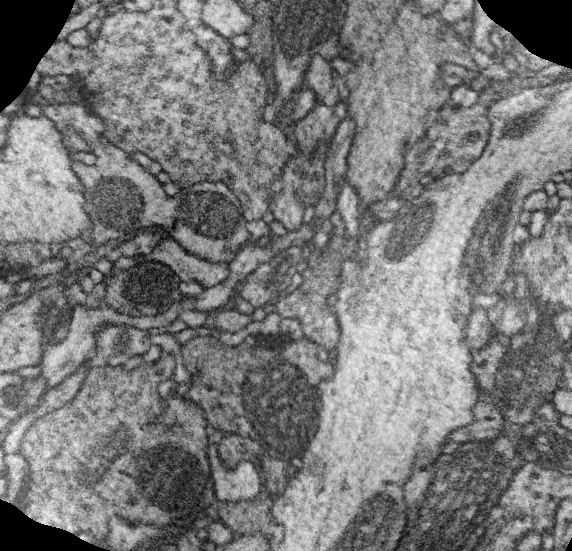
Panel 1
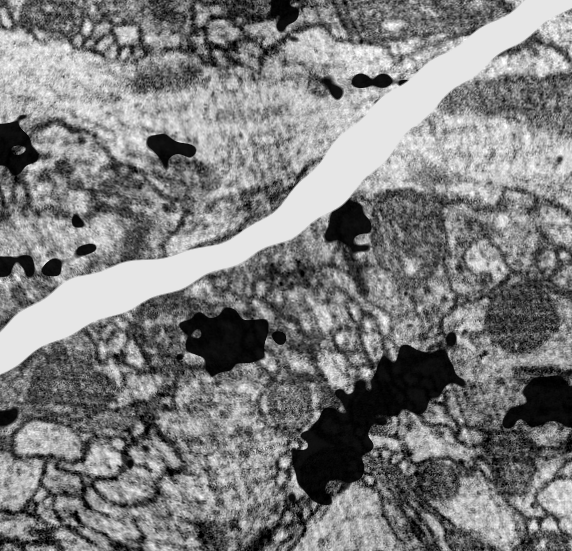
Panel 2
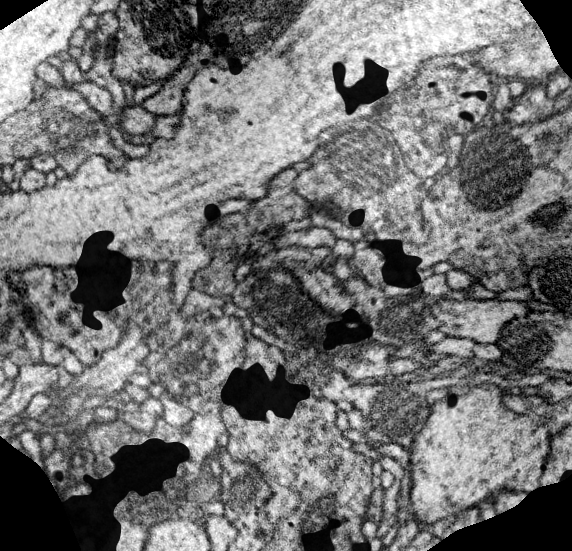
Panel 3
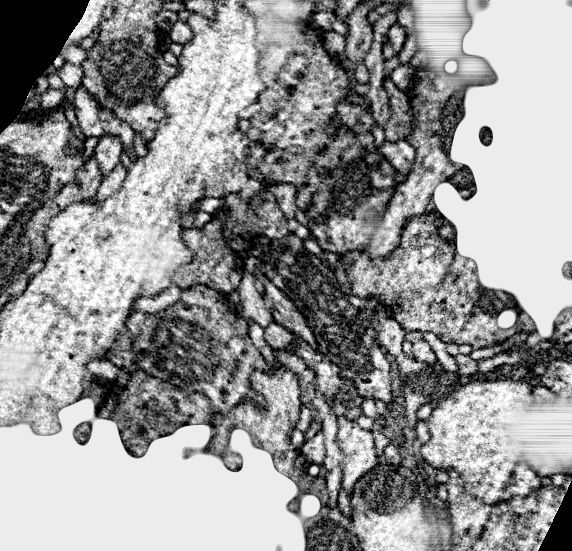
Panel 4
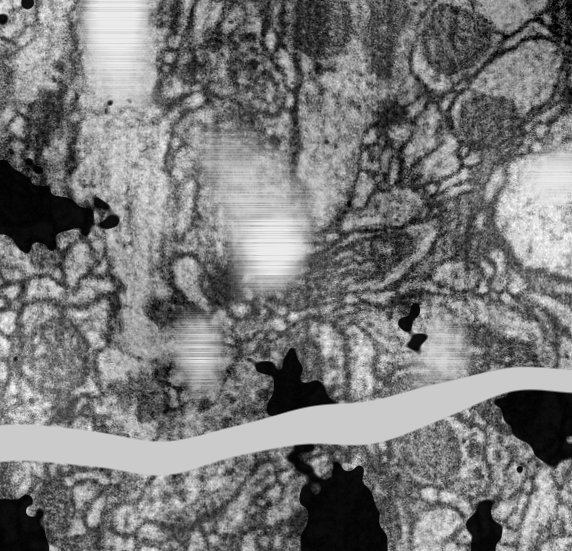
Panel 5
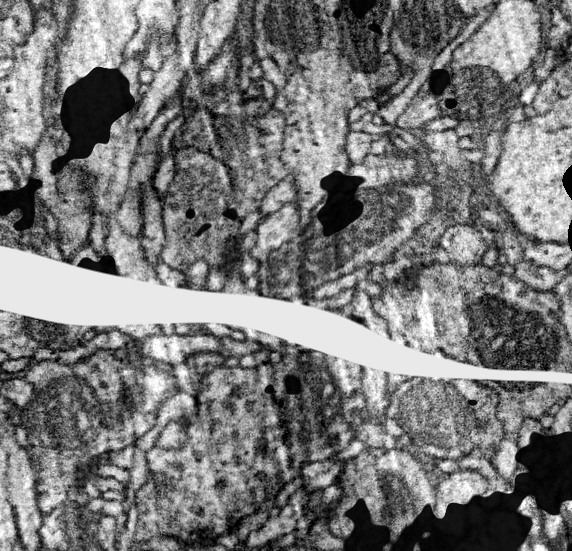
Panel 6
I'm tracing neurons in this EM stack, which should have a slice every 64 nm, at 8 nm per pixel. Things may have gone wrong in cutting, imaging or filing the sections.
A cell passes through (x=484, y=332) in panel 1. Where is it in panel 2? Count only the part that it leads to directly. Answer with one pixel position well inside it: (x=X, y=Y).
(x=247, y=54)

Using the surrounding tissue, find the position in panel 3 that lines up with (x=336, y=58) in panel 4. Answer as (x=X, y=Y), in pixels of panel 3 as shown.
(x=69, y=354)

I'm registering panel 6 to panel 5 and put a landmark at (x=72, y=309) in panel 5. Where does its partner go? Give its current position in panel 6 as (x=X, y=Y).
(x=77, y=370)

